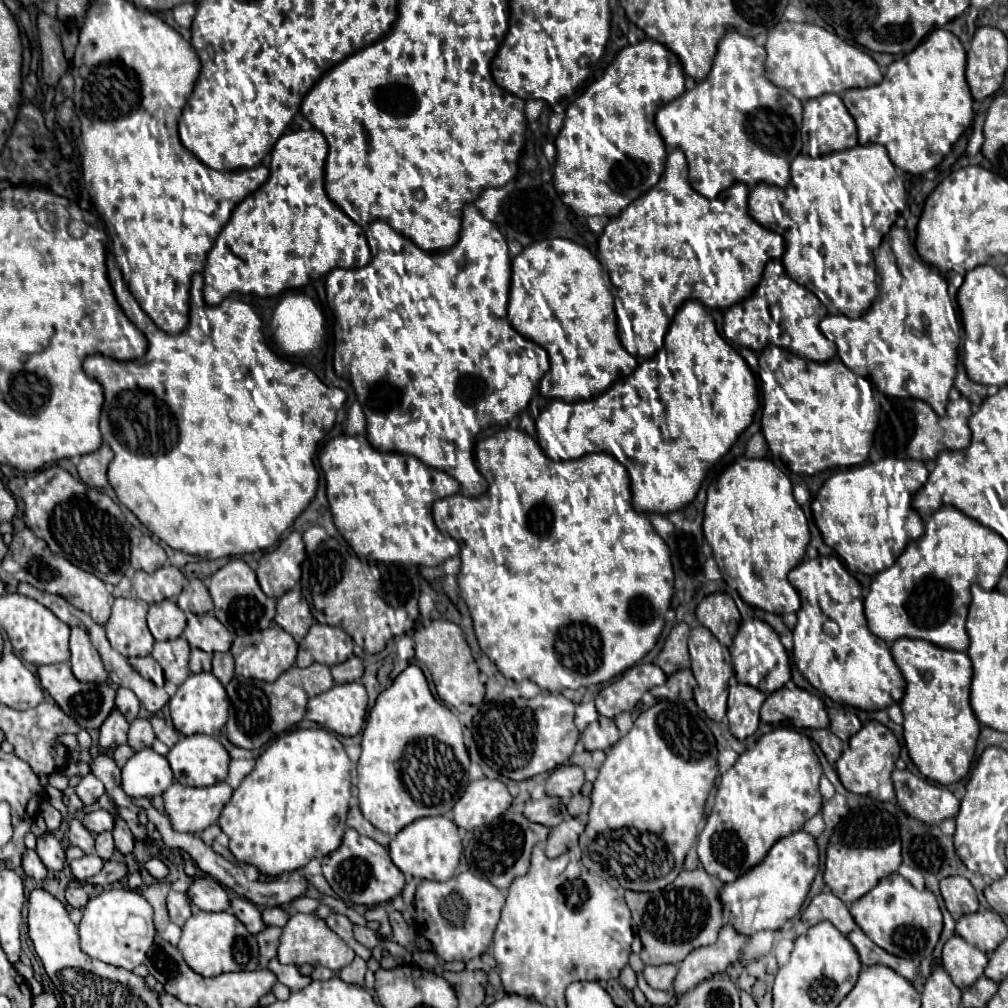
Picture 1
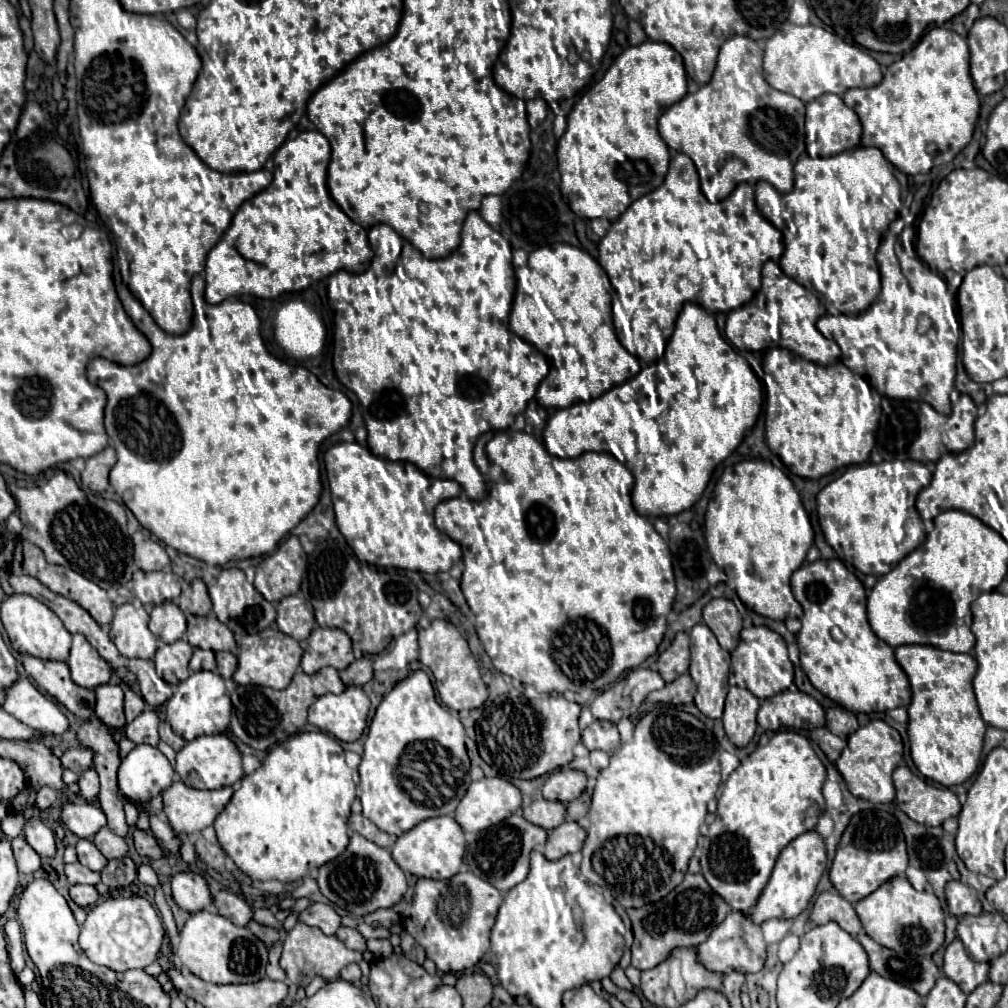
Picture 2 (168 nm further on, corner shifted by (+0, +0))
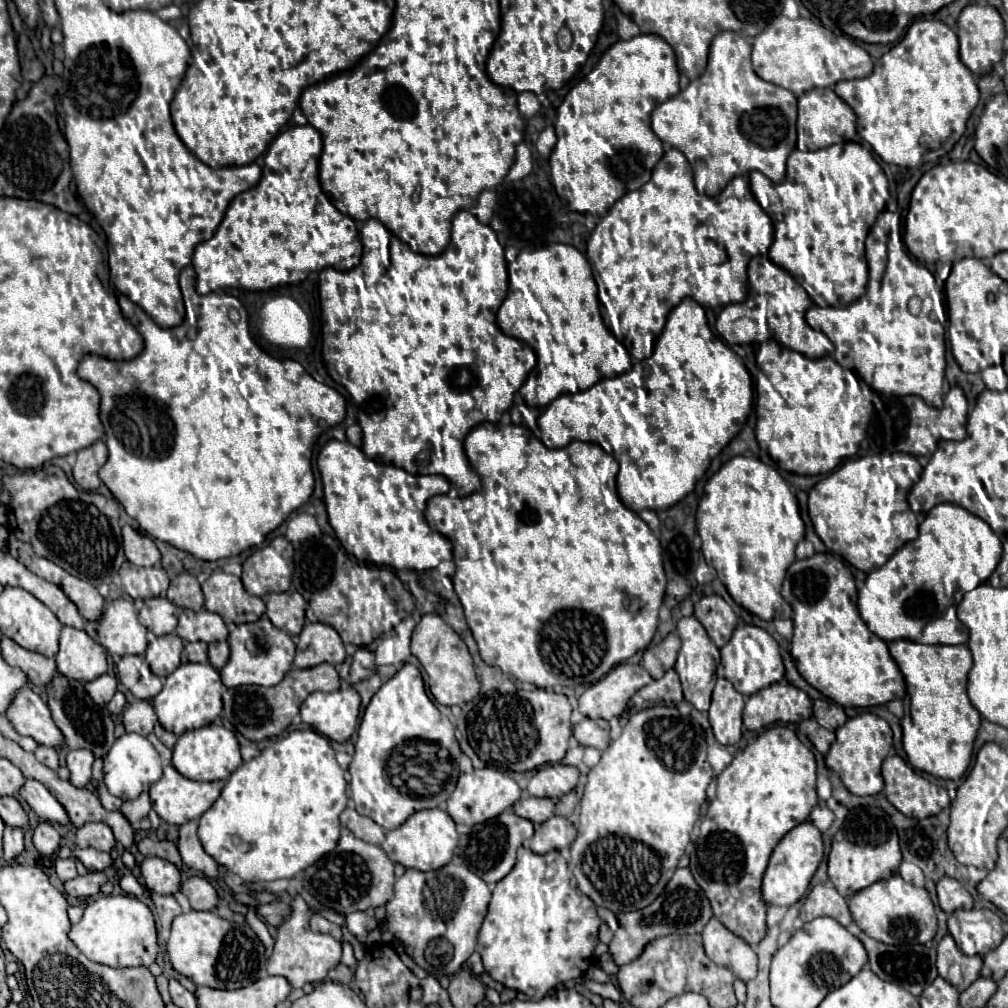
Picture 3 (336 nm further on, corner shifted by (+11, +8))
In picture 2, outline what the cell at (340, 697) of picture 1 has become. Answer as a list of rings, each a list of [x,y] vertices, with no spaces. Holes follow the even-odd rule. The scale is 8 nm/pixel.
[[[348,686],[342,694],[324,694],[308,710],[308,722],[342,742],[356,742],[368,724],[370,700],[358,686]]]

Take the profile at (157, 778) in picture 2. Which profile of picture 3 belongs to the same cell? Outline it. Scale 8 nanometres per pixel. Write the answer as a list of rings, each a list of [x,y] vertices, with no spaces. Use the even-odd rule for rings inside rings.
[[[123,734],[121,738],[115,740],[113,748],[105,756],[103,772],[105,772],[105,786],[113,796],[117,796],[121,800],[133,800],[141,792],[147,792],[151,788],[151,784],[155,784],[161,778],[163,768],[161,768],[161,758],[159,758],[157,750],[145,736]]]

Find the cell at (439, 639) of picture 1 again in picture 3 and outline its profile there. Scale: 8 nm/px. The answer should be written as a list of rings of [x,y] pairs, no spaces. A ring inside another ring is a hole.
[[[423,614],[419,624],[413,630],[411,652],[421,662],[429,676],[429,690],[439,704],[445,706],[463,706],[471,702],[479,694],[479,680],[475,676],[473,658],[467,652],[465,642],[457,636],[457,632],[443,622],[437,614]]]

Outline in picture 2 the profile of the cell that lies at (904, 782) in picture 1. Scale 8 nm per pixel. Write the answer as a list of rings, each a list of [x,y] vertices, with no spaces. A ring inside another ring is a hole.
[[[898,766],[892,778],[896,802],[914,822],[940,826],[944,820],[960,814],[962,806],[952,790],[930,786],[926,780],[914,776],[906,766]]]

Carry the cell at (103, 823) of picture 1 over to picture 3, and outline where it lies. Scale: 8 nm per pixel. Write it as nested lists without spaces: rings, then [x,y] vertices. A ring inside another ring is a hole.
[[[27,780],[25,786],[21,788],[21,798],[27,800],[27,804],[31,806],[31,810],[45,822],[51,824],[61,824],[67,826],[71,824],[65,808],[59,804],[59,800],[47,790],[47,786],[43,786],[37,780]]]

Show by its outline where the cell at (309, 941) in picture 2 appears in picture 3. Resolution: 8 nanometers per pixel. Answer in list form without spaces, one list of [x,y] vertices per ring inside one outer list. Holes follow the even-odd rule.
[[[301,896],[293,898],[291,906],[293,906],[293,916],[289,920],[285,920],[283,924],[279,924],[273,954],[267,960],[267,972],[287,978],[293,988],[301,988],[305,982],[315,984],[315,982],[321,982],[327,978],[327,972],[333,966],[337,966],[341,960],[341,942],[337,942],[329,934],[311,930],[309,918],[313,916],[313,912]]]

